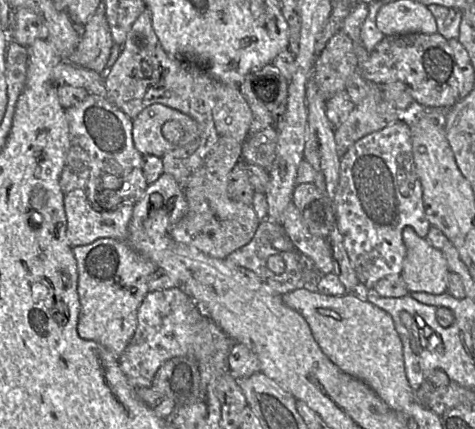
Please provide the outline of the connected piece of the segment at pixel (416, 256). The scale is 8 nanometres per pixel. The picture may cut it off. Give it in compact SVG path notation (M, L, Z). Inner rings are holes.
M411 227L404 229L403 241L406 256L402 277L409 292L430 294L447 292L451 271L443 253L425 238L418 236Z

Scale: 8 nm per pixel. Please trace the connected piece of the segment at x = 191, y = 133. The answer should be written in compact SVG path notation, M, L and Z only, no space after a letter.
M162 104L146 107L133 120L133 143L143 156L155 155L162 158L166 153L193 142L198 135L198 124L192 117Z

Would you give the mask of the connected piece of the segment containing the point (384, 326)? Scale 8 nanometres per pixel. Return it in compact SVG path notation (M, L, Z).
M301 287L282 295L283 302L300 313L311 329L323 353L347 374L363 381L394 410L403 410L415 398L405 373L401 339L391 315L365 300L359 293L347 292L341 296L324 295L313 287Z

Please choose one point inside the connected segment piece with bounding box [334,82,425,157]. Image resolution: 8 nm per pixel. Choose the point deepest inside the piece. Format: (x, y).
(372, 114)

